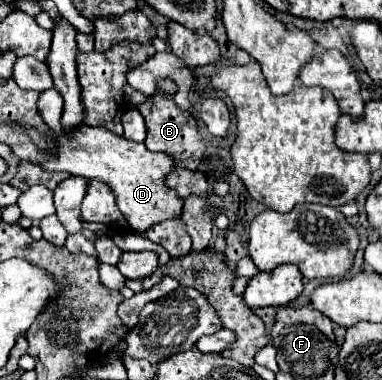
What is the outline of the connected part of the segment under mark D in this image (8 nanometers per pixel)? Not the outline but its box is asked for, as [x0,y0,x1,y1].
[28,126,182,232]

